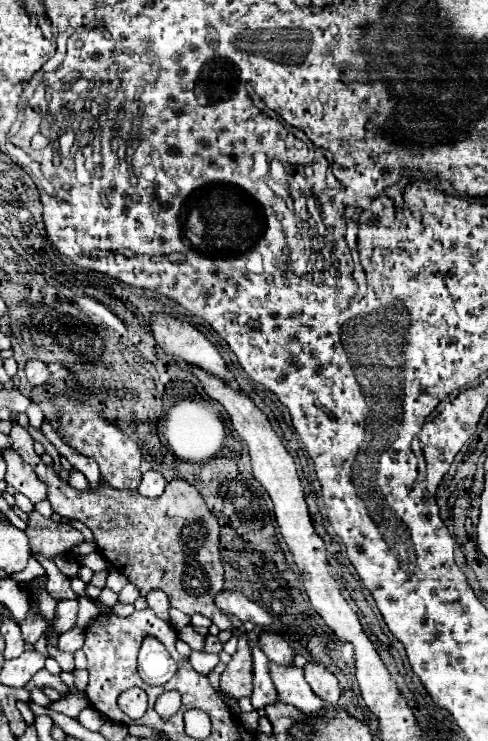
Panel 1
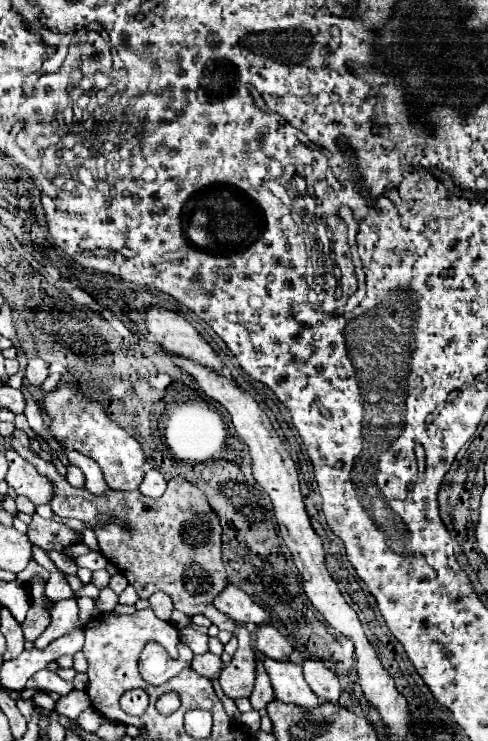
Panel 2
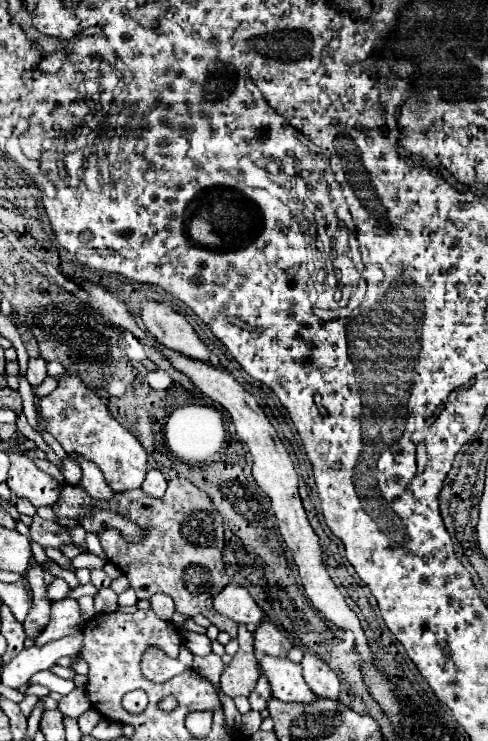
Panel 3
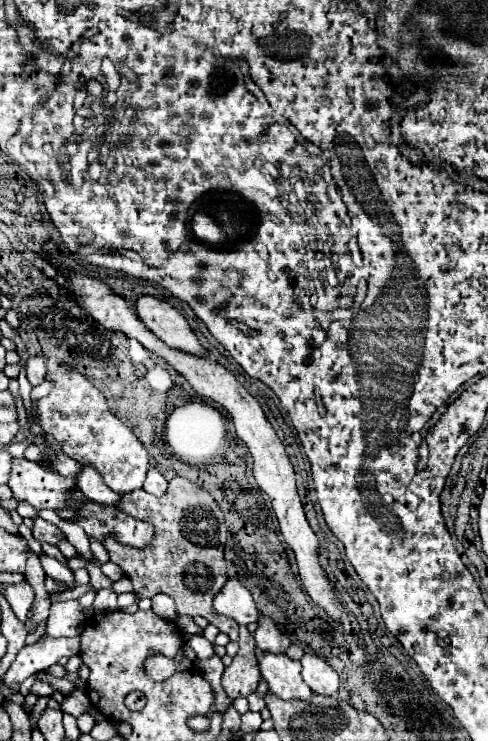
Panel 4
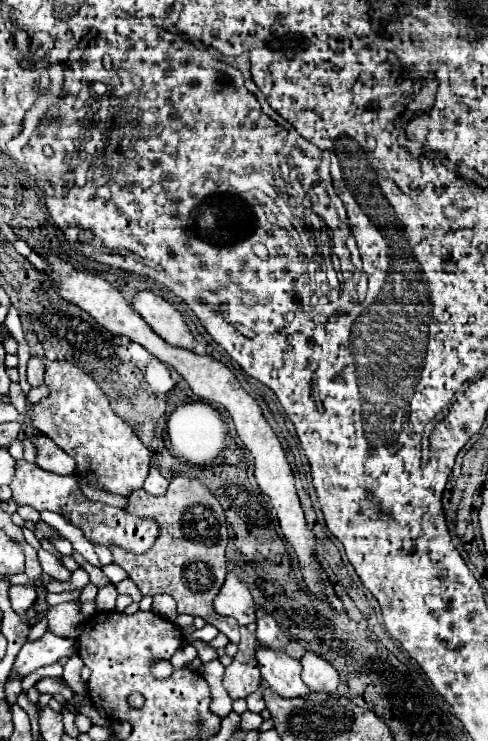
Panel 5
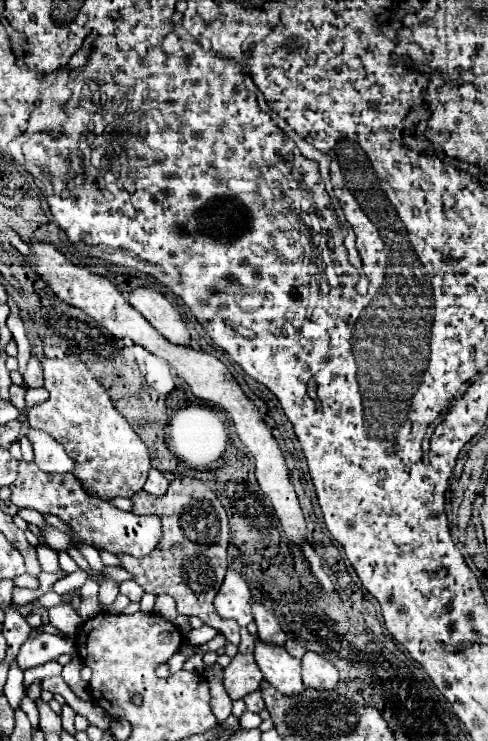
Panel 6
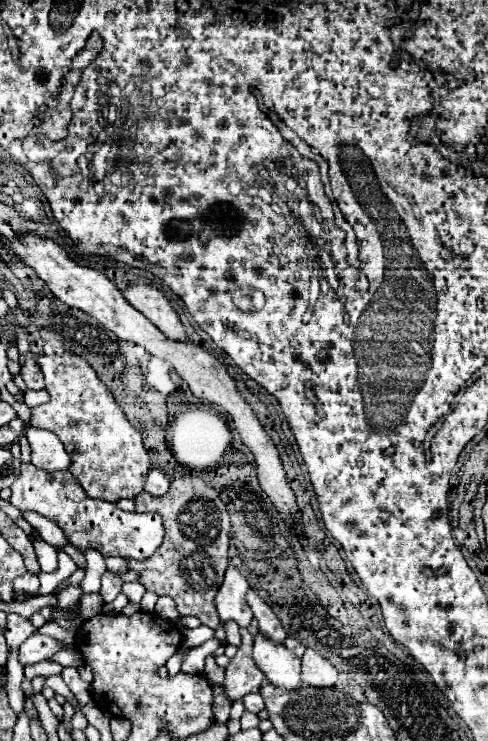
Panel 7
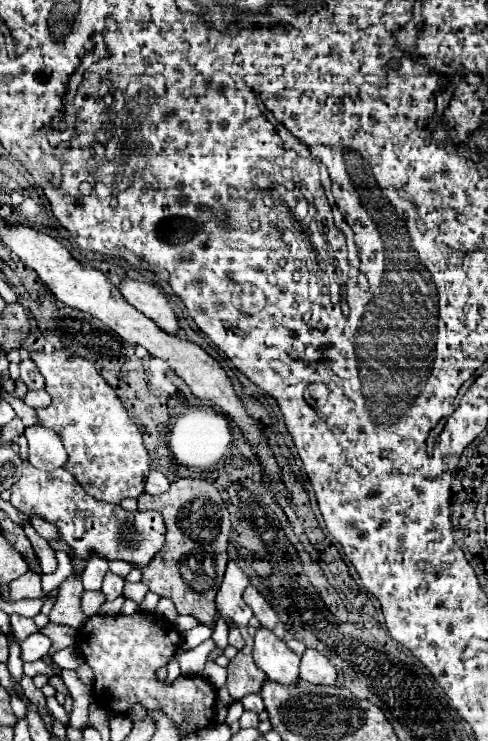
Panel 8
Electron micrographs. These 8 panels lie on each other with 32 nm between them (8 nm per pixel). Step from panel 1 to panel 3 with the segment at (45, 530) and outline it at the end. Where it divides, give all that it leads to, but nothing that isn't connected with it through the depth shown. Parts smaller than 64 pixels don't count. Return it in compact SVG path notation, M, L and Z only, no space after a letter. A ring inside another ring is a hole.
M34 516L30 526L30 540L38 542L42 548L60 548L64 544L70 544L70 530L64 528L58 522L42 520L40 516Z

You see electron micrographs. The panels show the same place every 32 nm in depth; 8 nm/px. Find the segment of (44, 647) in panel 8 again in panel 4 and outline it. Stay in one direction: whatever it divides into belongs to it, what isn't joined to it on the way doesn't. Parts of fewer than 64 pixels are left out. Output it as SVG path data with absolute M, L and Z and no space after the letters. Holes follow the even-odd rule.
M80 636L72 638L46 638L44 642L36 642L32 646L24 646L8 672L4 674L4 684L22 684L36 672L42 672L56 664L62 656L76 656L80 652Z

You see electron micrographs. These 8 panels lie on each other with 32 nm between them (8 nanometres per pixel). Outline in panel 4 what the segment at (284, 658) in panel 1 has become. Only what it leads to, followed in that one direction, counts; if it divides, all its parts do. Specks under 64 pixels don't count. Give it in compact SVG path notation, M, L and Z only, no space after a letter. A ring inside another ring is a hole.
M260 616L254 638L256 638L256 648L262 652L286 654L286 650L290 646L290 640L276 628L276 624L268 616Z

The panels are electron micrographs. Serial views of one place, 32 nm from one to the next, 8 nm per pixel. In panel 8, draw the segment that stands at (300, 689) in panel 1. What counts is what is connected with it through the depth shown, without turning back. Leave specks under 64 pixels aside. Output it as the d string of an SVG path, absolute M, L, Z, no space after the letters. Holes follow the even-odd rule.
M258 628L254 636L254 662L272 682L282 686L296 686L300 682L300 658L284 640L274 638L272 632L264 628Z

